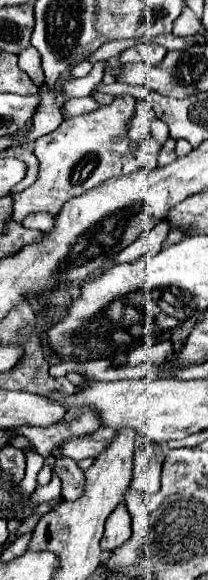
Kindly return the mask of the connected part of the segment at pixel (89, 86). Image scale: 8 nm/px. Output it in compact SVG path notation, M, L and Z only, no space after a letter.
M99 60L91 74L85 76L85 78L75 78L75 80L69 80L65 82L65 90L69 90L69 96L71 98L81 98L81 96L89 96L99 84L101 84L101 78L103 78L103 68L107 66L105 60Z

